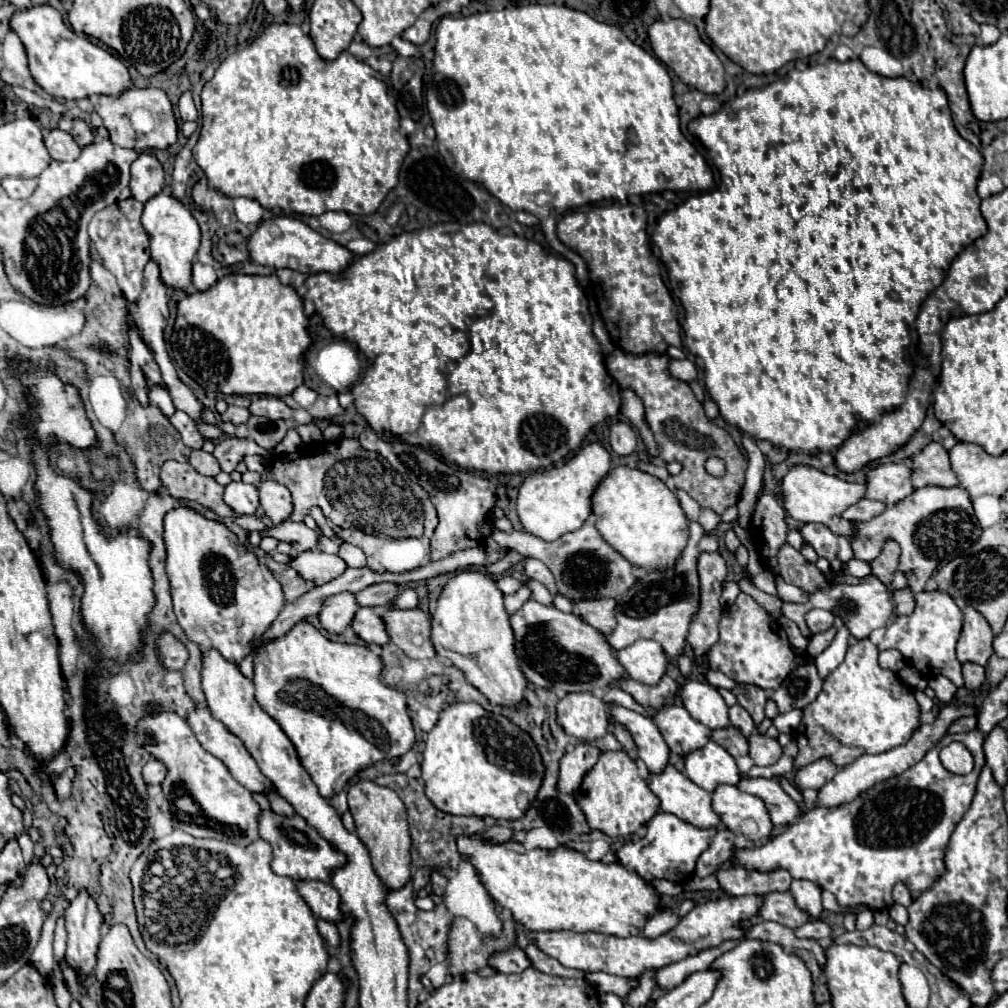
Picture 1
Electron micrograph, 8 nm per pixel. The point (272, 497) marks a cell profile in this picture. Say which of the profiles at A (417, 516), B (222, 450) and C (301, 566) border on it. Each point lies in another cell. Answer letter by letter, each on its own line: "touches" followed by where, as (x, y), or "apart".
A: touches (289, 491)
B: apart
C: apart

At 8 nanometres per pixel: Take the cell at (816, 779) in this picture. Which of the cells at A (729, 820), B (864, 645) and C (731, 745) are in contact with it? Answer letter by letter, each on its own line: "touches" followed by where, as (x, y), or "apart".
A: apart
B: touches (818, 759)
C: apart

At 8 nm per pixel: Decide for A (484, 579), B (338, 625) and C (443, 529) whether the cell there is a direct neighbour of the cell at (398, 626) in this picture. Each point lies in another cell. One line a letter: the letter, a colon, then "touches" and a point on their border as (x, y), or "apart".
A: touches (430, 637)
B: apart
C: apart

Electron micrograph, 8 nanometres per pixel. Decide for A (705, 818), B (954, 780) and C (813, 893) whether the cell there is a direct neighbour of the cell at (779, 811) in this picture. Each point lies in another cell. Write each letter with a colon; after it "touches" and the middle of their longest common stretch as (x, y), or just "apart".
A: apart
B: touches (793, 822)
C: apart

